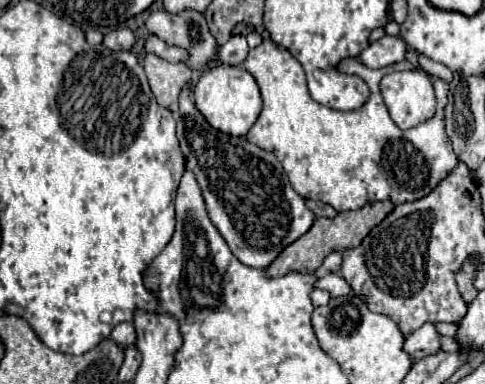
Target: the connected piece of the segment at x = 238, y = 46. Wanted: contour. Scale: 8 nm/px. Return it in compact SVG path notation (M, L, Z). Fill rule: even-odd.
M233 35L225 45L219 47L219 57L217 63L243 63L249 53L247 41L243 35Z

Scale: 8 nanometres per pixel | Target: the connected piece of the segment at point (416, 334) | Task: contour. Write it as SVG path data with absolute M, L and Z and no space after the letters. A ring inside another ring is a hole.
M425 323L423 327L419 327L417 331L413 331L405 343L403 343L403 351L407 351L411 355L411 361L417 363L427 355L433 355L439 351L439 333L435 329L433 323Z

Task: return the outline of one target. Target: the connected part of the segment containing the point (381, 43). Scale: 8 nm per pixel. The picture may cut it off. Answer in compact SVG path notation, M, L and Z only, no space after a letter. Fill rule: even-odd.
M385 35L379 41L373 41L355 59L359 63L365 63L371 69L379 69L379 67L387 67L387 65L393 65L393 63L405 59L405 51L407 51L407 45L401 37Z

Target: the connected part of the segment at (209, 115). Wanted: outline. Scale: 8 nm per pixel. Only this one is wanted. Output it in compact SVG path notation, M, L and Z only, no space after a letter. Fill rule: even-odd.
M217 65L205 71L199 77L197 85L193 87L193 97L195 97L195 107L207 119L207 123L213 129L233 137L245 137L263 109L261 93L255 79L245 69L233 65Z

